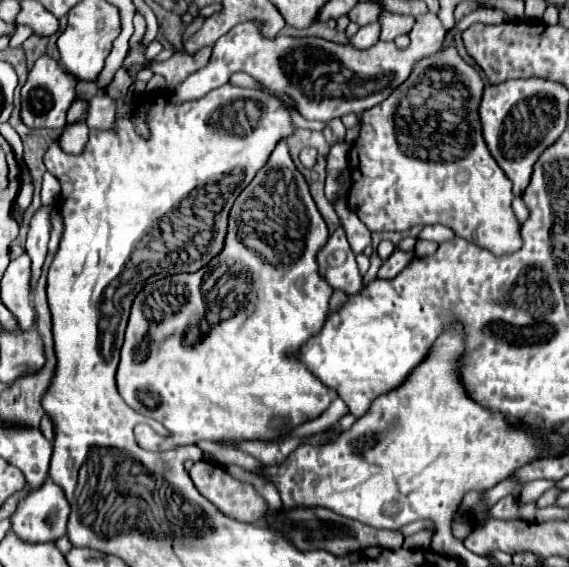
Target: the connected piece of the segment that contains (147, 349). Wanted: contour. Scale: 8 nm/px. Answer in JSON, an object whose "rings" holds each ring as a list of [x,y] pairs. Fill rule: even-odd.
{"rings":[[[281,140],[275,146],[275,150],[269,156],[267,164],[257,172],[257,176],[253,178],[253,182],[235,200],[229,218],[231,218],[229,220],[229,232],[227,232],[227,240],[225,240],[223,252],[217,258],[213,258],[209,266],[201,268],[195,274],[175,274],[175,276],[167,276],[163,280],[147,284],[135,296],[135,302],[131,306],[129,324],[127,324],[127,330],[125,330],[125,342],[123,342],[123,348],[121,348],[121,362],[119,362],[119,370],[117,370],[117,390],[119,390],[121,398],[127,402],[127,406],[135,408],[137,412],[141,412],[145,416],[149,412],[151,418],[155,418],[157,422],[161,422],[169,430],[169,438],[167,440],[169,440],[169,444],[173,448],[195,444],[199,440],[211,440],[211,442],[221,442],[221,440],[229,440],[229,438],[271,440],[271,438],[277,438],[277,436],[285,434],[287,430],[291,430],[293,426],[297,426],[301,422],[317,418],[337,398],[337,392],[333,392],[317,376],[313,376],[305,368],[305,364],[297,358],[297,352],[295,352],[309,338],[313,338],[315,334],[321,332],[321,326],[325,324],[325,318],[327,318],[327,302],[331,298],[333,288],[321,278],[319,266],[317,266],[317,252],[325,246],[325,242],[329,238],[329,232],[327,232],[325,220],[321,218],[321,214],[315,208],[315,202],[313,202],[311,194],[309,194],[307,180],[297,170],[297,166],[295,166],[295,162],[293,162],[293,158],[289,154],[289,146],[287,146],[285,140]],[[225,294],[247,294],[247,304],[243,306],[243,304],[237,302],[235,310],[231,314],[231,306],[225,306]]]}

